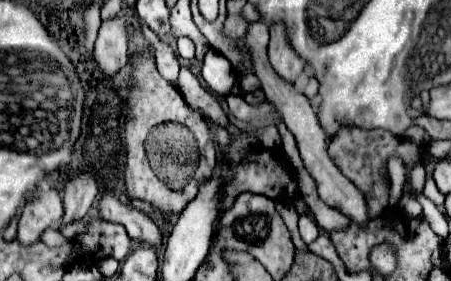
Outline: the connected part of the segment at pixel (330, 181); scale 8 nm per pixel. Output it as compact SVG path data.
M263 21L251 23L249 31L247 31L247 47L253 53L253 65L255 65L255 75L259 77L261 85L263 85L263 93L265 99L273 103L273 107L279 111L283 123L287 125L287 129L295 135L297 147L299 147L299 155L303 159L305 169L309 171L309 175L315 179L317 185L317 193L319 199L323 203L327 203L329 207L335 207L337 211L341 211L343 215L347 215L349 219L353 219L359 225L367 223L367 211L365 211L365 199L363 193L339 171L339 167L335 165L335 161L331 159L327 145L329 145L329 135L325 133L323 125L319 123L317 113L313 111L309 99L299 93L295 89L293 83L287 83L281 75L277 75L277 71L271 67L269 59L267 59L267 43L269 43L269 27Z

